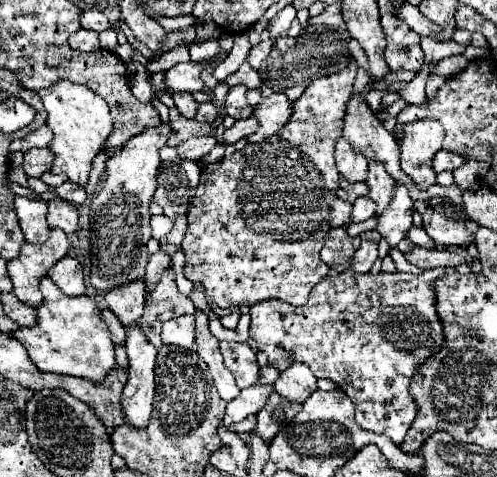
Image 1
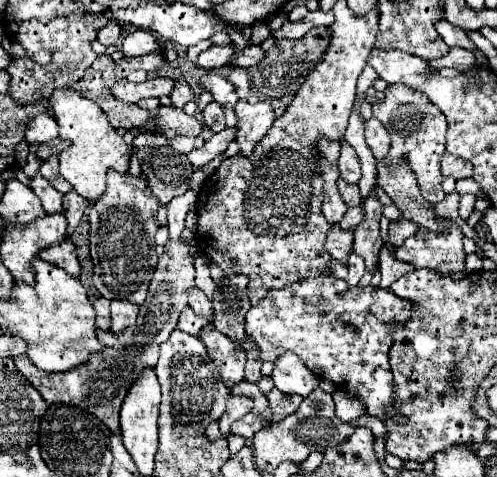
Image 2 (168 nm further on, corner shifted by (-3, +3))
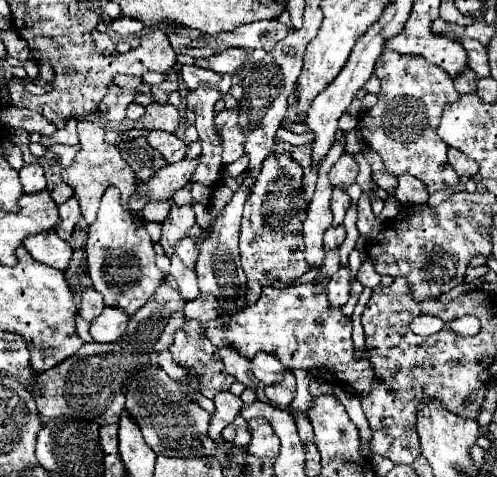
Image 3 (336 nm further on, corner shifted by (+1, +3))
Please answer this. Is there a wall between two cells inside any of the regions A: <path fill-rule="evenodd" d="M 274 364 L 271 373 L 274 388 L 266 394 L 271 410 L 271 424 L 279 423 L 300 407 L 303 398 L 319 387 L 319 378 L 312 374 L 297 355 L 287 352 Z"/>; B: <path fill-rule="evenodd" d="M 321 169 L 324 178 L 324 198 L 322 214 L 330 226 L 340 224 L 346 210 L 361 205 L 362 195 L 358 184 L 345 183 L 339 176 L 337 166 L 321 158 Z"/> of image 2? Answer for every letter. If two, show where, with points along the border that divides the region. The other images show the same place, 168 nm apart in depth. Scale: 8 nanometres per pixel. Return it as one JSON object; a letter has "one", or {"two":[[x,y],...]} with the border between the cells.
{"A":{"two":[[274,388],[288,394],[298,394],[302,398]]},"B":{"two":[[339,176],[336,180],[336,188],[343,201],[349,207]]}}

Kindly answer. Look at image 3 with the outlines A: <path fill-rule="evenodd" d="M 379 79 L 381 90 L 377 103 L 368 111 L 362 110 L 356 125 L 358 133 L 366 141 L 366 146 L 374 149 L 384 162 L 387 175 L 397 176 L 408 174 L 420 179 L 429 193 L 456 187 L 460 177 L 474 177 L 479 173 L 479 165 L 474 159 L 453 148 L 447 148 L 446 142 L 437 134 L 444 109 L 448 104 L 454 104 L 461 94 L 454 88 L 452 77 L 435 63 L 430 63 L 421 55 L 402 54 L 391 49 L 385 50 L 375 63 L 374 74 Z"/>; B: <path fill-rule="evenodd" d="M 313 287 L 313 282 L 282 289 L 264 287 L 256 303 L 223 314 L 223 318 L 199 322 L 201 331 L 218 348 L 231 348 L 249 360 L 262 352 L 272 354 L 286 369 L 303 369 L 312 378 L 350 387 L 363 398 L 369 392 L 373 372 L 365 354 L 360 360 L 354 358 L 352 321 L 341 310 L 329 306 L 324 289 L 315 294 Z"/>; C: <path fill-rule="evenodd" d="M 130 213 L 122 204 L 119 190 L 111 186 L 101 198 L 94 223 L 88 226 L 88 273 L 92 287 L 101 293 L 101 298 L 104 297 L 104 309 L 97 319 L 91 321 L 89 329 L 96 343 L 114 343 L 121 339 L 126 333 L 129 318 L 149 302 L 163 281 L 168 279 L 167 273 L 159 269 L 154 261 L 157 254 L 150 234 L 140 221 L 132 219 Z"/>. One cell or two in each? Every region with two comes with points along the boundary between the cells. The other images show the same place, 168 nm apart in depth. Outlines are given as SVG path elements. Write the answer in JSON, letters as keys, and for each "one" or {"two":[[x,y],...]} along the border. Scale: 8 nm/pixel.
{"A":{"two":[[447,148],[446,161],[458,178]]},"B":"one","C":{"two":[[104,306],[114,306],[121,309],[129,317]]}}

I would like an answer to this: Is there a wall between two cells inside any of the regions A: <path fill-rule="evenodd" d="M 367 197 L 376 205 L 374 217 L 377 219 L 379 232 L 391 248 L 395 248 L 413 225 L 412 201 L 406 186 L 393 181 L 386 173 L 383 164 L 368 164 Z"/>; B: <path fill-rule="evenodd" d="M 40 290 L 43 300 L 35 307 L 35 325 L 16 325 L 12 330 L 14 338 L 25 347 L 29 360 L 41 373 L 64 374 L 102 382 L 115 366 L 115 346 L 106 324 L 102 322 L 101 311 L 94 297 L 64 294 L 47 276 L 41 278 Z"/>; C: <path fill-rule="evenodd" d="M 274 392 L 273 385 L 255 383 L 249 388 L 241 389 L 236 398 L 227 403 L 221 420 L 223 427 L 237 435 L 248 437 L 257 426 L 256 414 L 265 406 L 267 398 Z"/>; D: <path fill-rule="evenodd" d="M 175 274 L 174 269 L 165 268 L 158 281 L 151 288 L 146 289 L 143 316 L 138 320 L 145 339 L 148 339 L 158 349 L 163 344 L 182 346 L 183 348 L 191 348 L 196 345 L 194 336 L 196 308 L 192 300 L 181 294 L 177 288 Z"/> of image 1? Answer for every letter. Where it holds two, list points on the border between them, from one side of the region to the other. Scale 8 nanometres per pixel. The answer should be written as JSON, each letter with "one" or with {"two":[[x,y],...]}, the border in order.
{"A":{"two":[[395,182],[393,184],[393,196],[377,217]]},"B":"one","C":{"two":[[255,415],[251,414],[227,427]]},"D":{"two":[[193,315],[181,314],[167,320],[161,326],[160,338],[163,343]]}}

